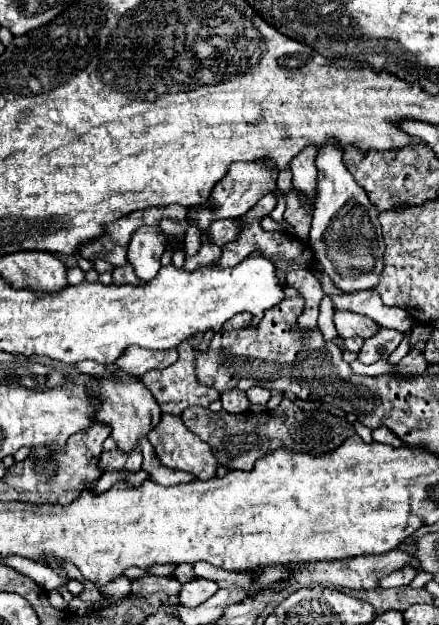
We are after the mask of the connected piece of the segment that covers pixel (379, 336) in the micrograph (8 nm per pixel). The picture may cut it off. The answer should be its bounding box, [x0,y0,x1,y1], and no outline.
[359,329,403,363]

